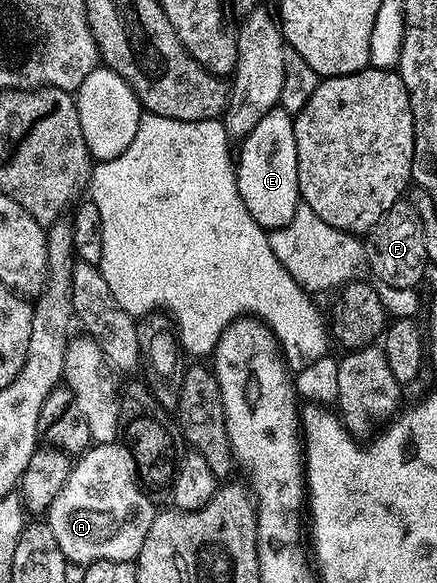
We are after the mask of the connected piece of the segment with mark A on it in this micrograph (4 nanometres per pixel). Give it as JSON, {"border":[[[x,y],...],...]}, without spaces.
{"border":[[[122,442],[96,443],[74,460],[61,493],[45,512],[45,521],[61,545],[68,564],[86,565],[97,561],[138,560],[141,545],[157,514],[136,473],[131,450]]]}

